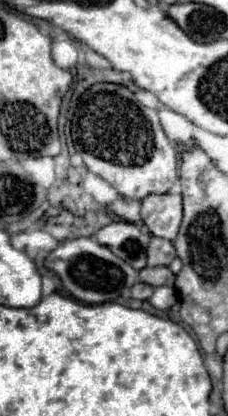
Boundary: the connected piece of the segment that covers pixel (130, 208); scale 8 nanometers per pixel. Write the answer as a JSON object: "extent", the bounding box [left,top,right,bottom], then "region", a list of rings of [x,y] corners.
{"extent":[110,201,140,223],"region":[[[116,201],[116,203],[110,205],[110,209],[112,209],[116,215],[120,215],[122,219],[126,219],[126,221],[132,221],[132,223],[140,221],[140,203],[138,203],[138,201],[130,201],[130,203],[126,203],[126,201]]]}

